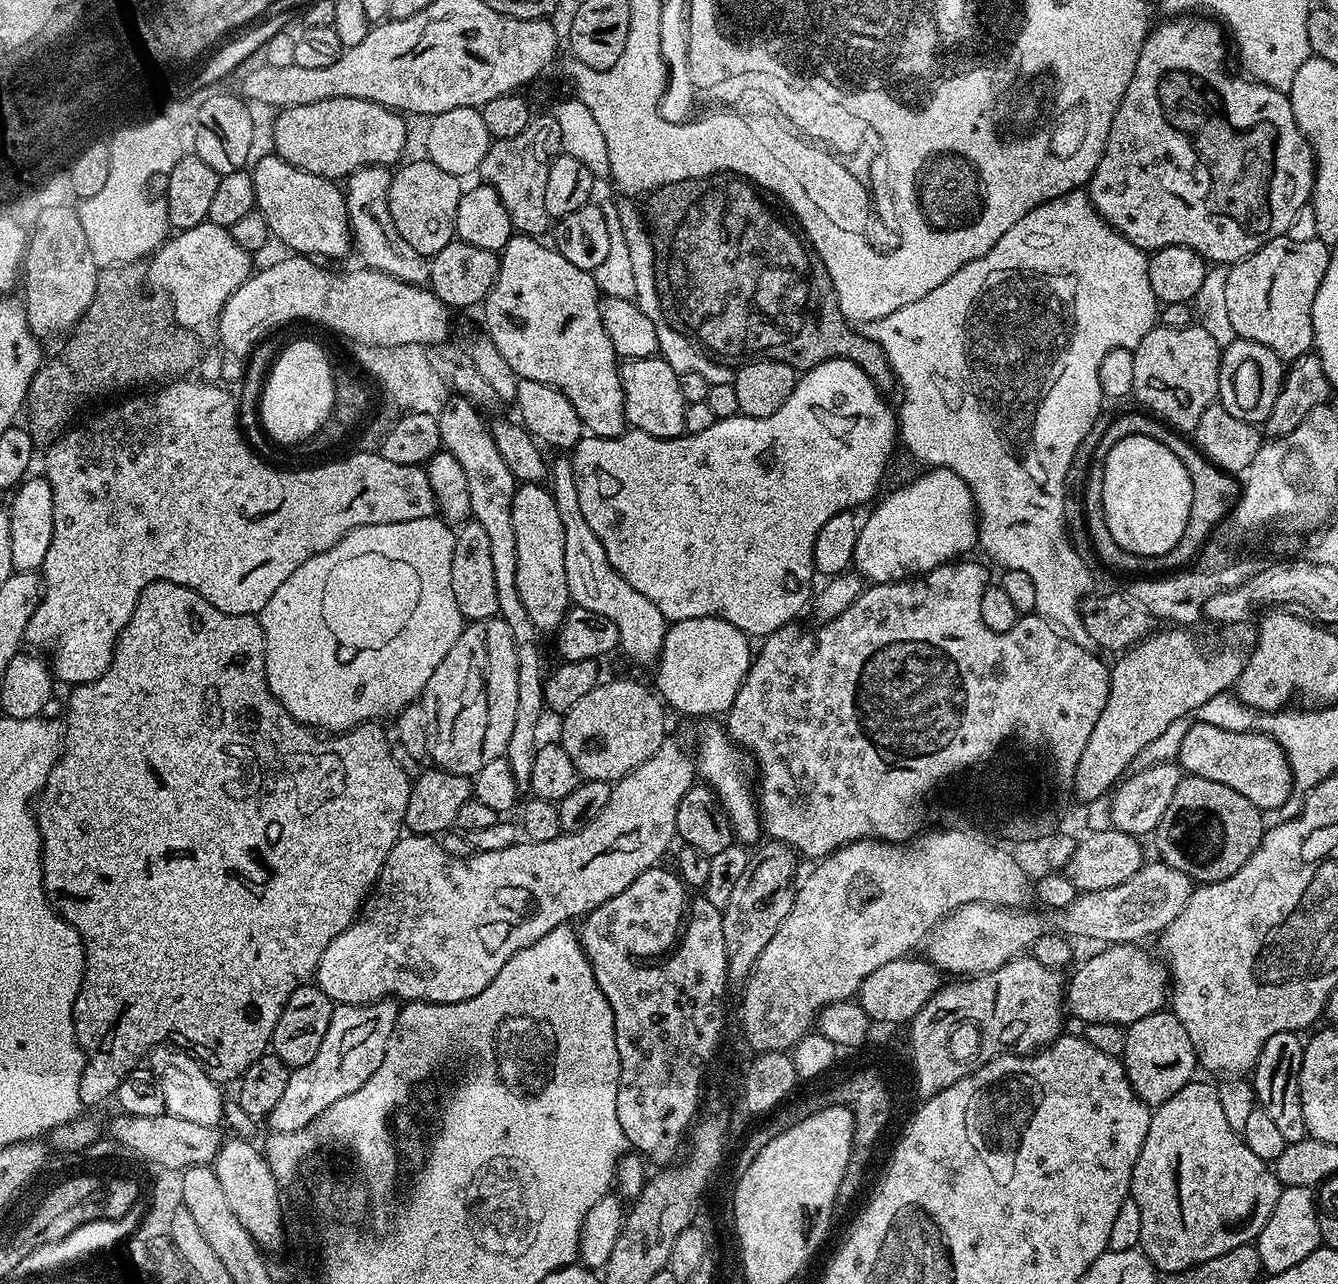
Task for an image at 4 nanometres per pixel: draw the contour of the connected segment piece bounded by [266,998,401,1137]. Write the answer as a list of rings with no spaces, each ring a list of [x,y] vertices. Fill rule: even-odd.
[[[392,998],[375,1000],[372,1004],[336,1004],[332,1010],[330,1026],[326,1026],[326,1035],[322,1037],[322,1046],[318,1046],[318,1054],[314,1054],[314,1058],[310,1058],[306,1066],[291,1069],[282,1098],[266,1117],[266,1123],[276,1131],[273,1133],[285,1137],[291,1132],[301,1132],[303,1128],[309,1128],[325,1110],[338,1102],[338,1098],[346,1098],[346,1094],[354,1094],[358,1086],[366,1086],[374,1070],[378,1070],[378,1066],[382,1066],[386,1058],[386,1046],[394,1034],[400,1010],[401,1005]]]

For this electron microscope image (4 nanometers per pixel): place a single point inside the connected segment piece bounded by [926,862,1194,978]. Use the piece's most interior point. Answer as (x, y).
(977, 938)

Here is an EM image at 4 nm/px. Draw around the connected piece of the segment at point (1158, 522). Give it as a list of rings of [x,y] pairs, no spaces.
[[[1131,436],[1122,438],[1106,454],[1104,459],[1104,477],[1102,478],[1102,506],[1108,533],[1122,546],[1124,552],[1132,552],[1136,556],[1151,558],[1165,556],[1182,538],[1186,530],[1186,522],[1190,518],[1190,502],[1192,501],[1192,483],[1190,474],[1162,442],[1154,442],[1149,436]]]

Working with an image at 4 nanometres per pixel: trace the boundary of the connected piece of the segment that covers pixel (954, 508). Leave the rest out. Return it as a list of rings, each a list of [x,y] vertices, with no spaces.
[[[948,468],[928,470],[925,476],[917,478],[913,484],[892,492],[860,525],[858,546],[854,550],[852,563],[855,571],[865,581],[872,584],[894,584],[897,580],[919,578],[925,572],[933,572],[941,564],[959,561],[972,547],[978,544],[978,517],[976,502],[966,482],[956,472]]]

